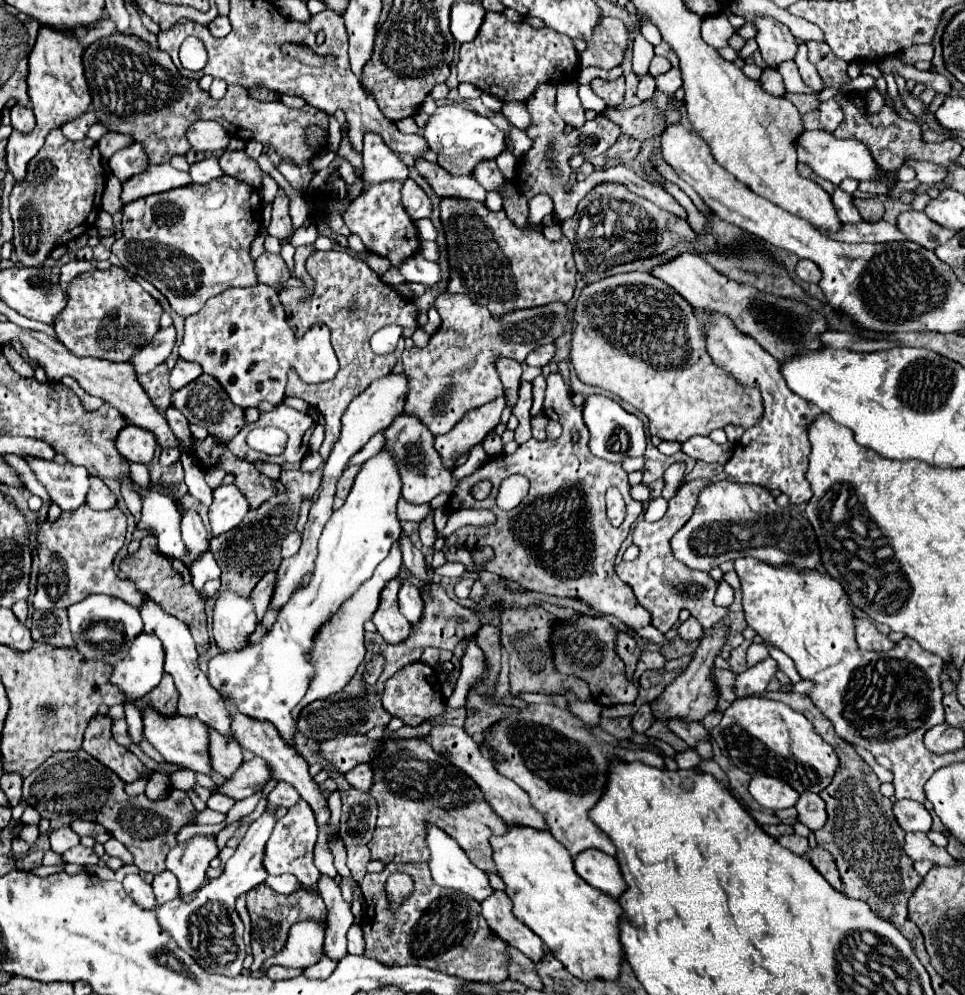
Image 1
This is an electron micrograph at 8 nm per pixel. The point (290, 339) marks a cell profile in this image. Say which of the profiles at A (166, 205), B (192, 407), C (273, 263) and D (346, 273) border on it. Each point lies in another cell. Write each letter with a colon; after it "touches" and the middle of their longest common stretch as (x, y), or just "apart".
A: touches (219, 294)
B: touches (224, 390)
C: touches (268, 285)
D: touches (301, 335)

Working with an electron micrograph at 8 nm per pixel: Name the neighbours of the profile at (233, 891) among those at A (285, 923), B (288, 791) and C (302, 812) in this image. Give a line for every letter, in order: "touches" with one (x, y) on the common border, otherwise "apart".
A: touches (254, 886)
B: touches (274, 803)
C: touches (264, 848)

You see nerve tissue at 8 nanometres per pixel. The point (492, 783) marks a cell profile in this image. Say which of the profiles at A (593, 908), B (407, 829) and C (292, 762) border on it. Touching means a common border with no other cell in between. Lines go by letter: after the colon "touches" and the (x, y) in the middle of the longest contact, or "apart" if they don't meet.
A: touches (528, 827)
B: touches (471, 778)
C: apart

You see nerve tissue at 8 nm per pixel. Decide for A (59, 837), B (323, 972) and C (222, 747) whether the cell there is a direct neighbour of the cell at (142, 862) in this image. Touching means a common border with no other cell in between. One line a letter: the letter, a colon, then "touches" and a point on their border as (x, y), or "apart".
A: touches (61, 825)
B: apart
C: apart

